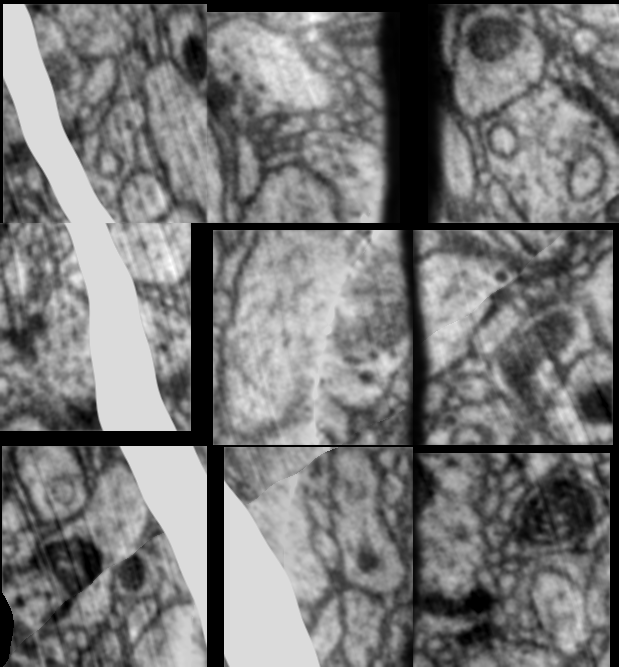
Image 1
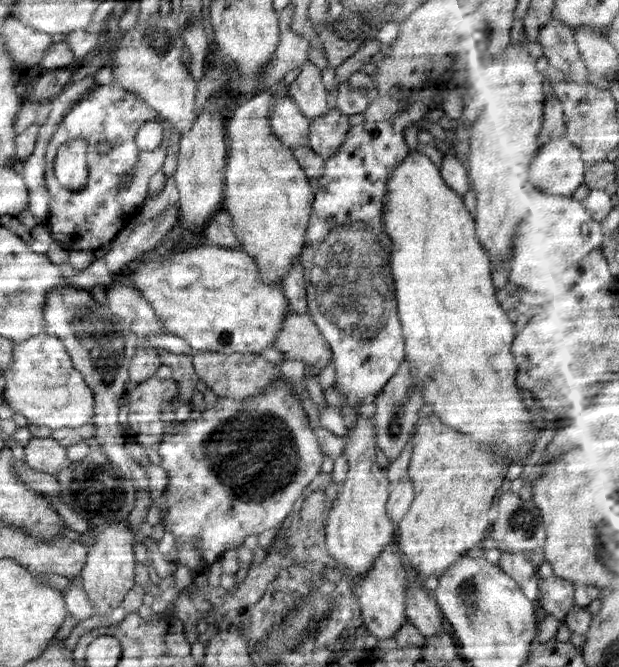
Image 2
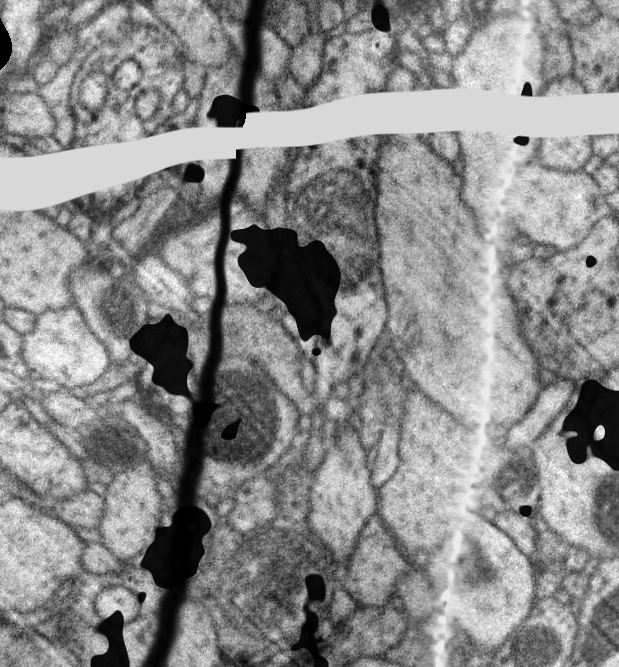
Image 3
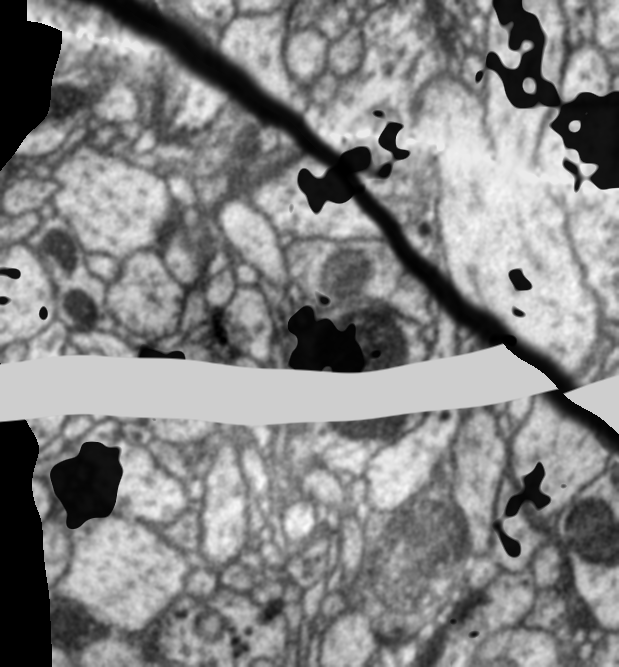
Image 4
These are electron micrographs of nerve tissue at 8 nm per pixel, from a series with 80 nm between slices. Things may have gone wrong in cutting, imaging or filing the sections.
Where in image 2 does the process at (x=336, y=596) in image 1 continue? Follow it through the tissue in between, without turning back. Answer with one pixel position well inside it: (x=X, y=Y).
(x=425, y=614)

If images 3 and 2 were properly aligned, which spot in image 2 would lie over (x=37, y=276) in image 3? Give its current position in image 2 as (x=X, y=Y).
(x=20, y=306)

